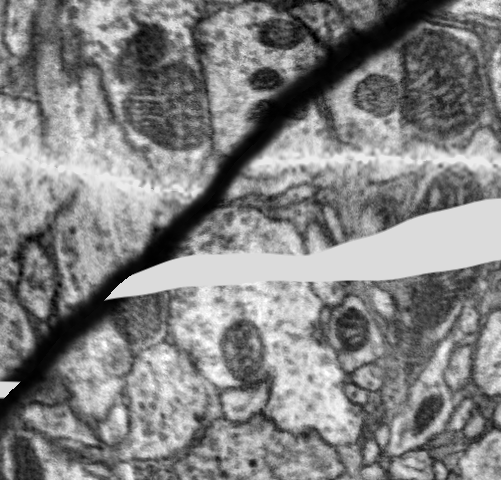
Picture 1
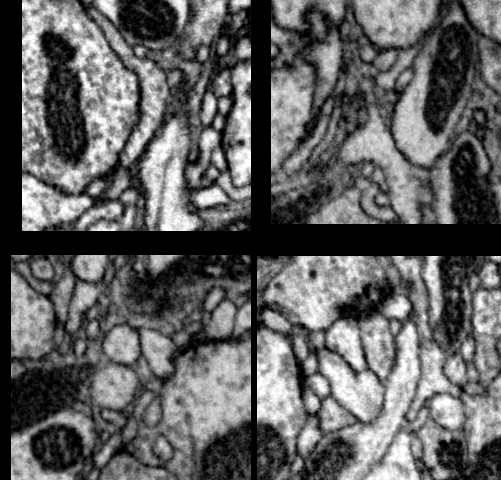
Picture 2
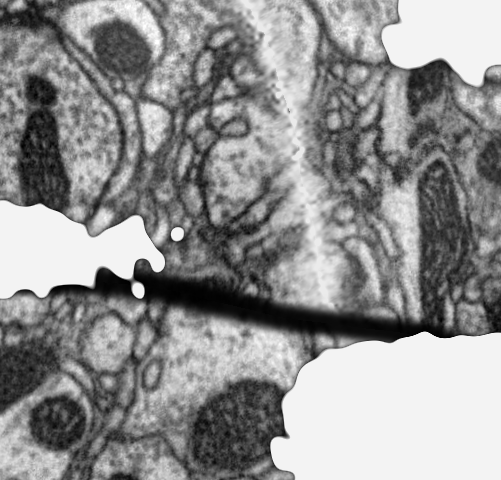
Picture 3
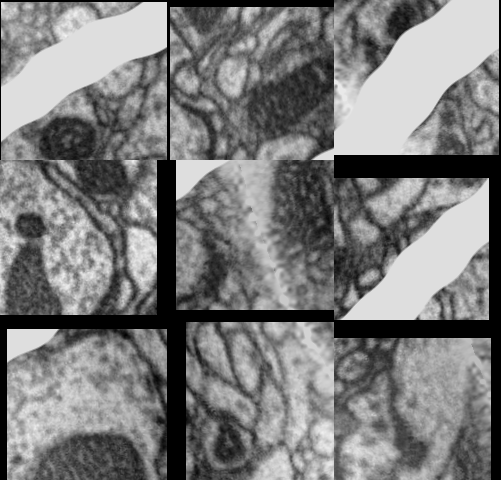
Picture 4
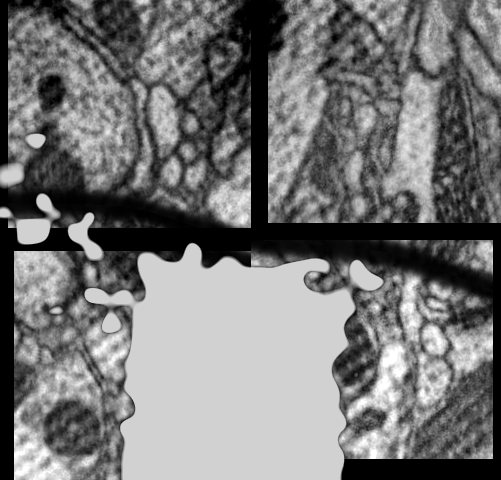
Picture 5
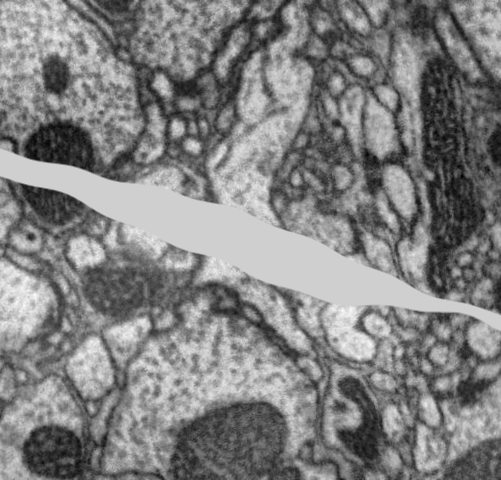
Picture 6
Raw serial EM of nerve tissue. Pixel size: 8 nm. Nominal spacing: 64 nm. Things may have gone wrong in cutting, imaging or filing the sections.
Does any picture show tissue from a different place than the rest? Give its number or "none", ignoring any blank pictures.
1

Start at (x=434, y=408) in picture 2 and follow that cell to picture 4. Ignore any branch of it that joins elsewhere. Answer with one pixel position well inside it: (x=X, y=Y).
(x=326, y=439)

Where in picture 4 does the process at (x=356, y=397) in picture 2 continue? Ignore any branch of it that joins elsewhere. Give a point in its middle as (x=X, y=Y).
(x=223, y=399)

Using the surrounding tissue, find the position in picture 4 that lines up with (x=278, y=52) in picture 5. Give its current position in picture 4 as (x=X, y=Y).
(x=406, y=374)

